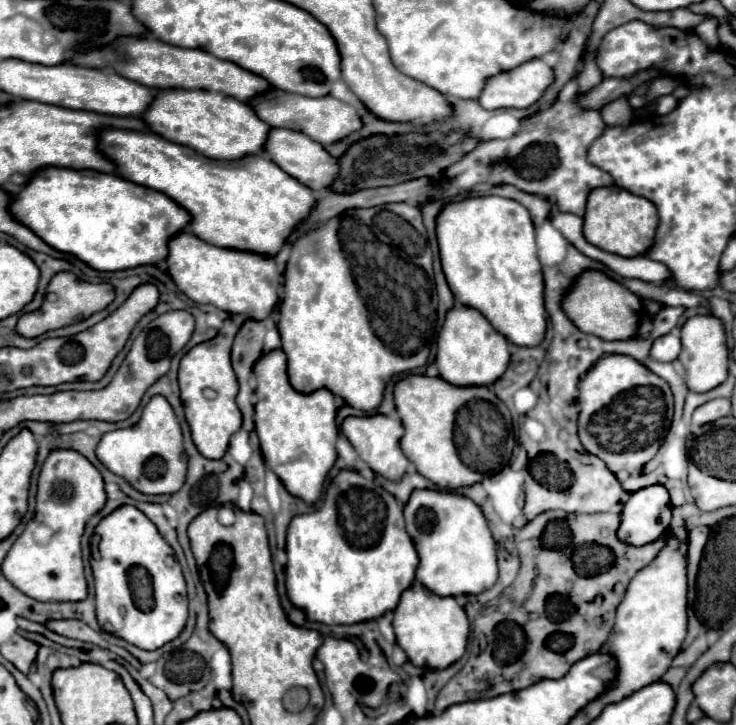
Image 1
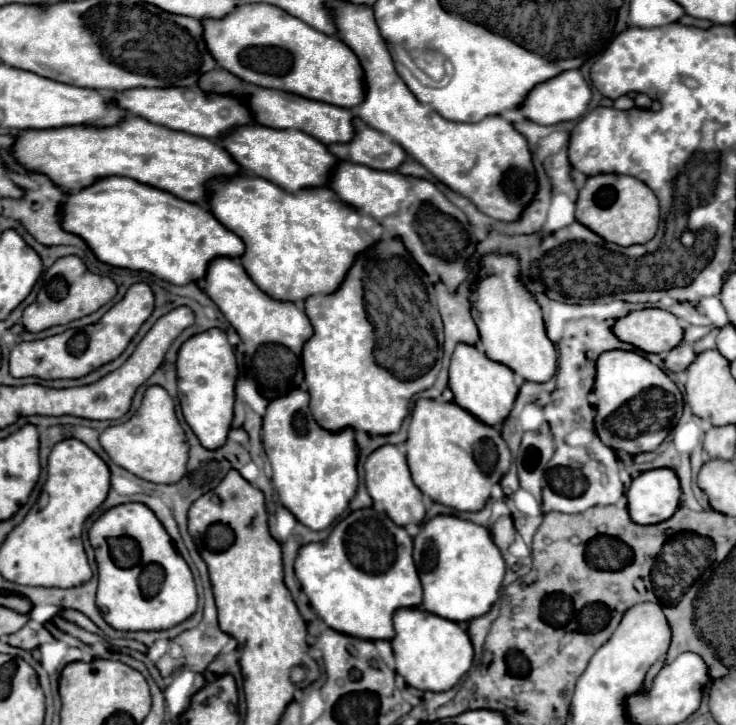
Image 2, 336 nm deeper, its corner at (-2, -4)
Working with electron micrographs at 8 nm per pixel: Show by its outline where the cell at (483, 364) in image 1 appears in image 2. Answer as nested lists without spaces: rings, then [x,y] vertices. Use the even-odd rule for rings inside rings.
[[[458,344],[452,354],[448,386],[460,408],[466,408],[466,412],[470,412],[476,420],[482,420],[482,424],[490,424],[492,428],[506,420],[520,390],[520,382],[516,382],[516,374],[508,366],[490,360],[476,346],[468,344]]]

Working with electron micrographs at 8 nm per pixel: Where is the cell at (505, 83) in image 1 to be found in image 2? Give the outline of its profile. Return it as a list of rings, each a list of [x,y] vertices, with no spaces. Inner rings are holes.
[[[566,70],[566,72],[558,74],[556,78],[550,78],[546,82],[538,84],[528,94],[528,98],[524,100],[524,104],[520,106],[520,112],[528,120],[534,120],[536,124],[552,126],[552,124],[560,124],[560,122],[578,120],[586,112],[590,98],[592,98],[592,90],[590,90],[588,82],[584,80],[584,76],[580,74],[580,70]]]

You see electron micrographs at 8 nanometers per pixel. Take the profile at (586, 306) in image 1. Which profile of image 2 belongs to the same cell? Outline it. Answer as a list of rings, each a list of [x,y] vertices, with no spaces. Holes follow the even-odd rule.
[[[646,308],[630,312],[628,316],[614,322],[614,334],[652,354],[676,348],[684,340],[684,328],[678,326],[678,318],[660,308]]]

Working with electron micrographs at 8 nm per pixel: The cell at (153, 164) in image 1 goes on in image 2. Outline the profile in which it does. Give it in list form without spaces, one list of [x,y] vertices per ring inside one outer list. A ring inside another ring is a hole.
[[[240,172],[228,180],[210,180],[208,188],[210,208],[214,216],[246,244],[246,252],[240,258],[242,266],[246,268],[254,284],[258,284],[258,288],[262,288],[262,292],[266,292],[268,296],[274,296],[274,300],[300,302],[312,294],[336,292],[342,286],[342,280],[352,268],[356,256],[366,248],[372,248],[384,236],[384,228],[372,216],[342,202],[328,186],[308,188],[292,194],[264,178]]]

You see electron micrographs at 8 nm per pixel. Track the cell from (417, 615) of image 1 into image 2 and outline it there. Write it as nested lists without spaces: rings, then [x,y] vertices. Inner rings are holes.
[[[400,608],[394,614],[394,630],[396,636],[392,640],[392,650],[396,658],[396,672],[412,688],[432,692],[450,690],[472,666],[472,642],[466,630],[452,620],[430,614],[422,608]]]

